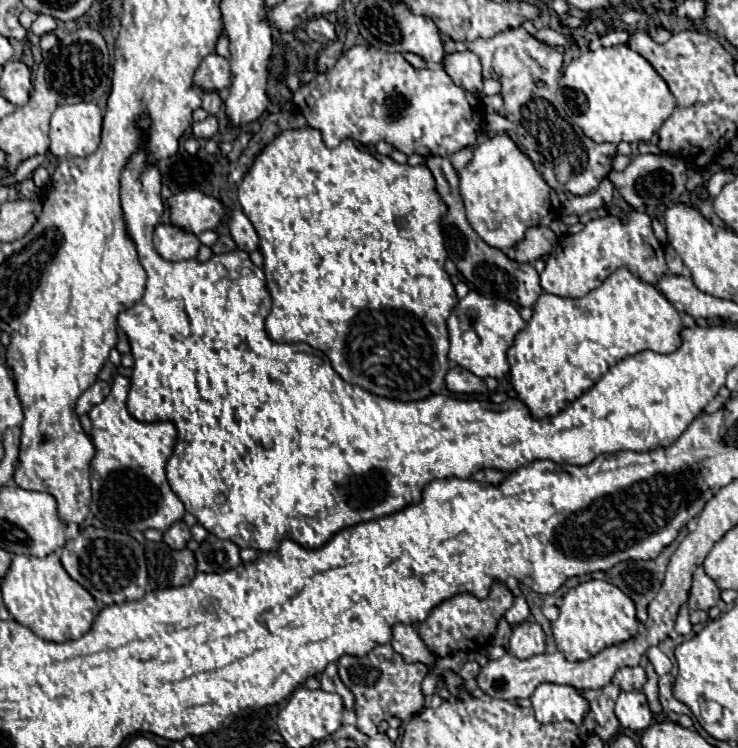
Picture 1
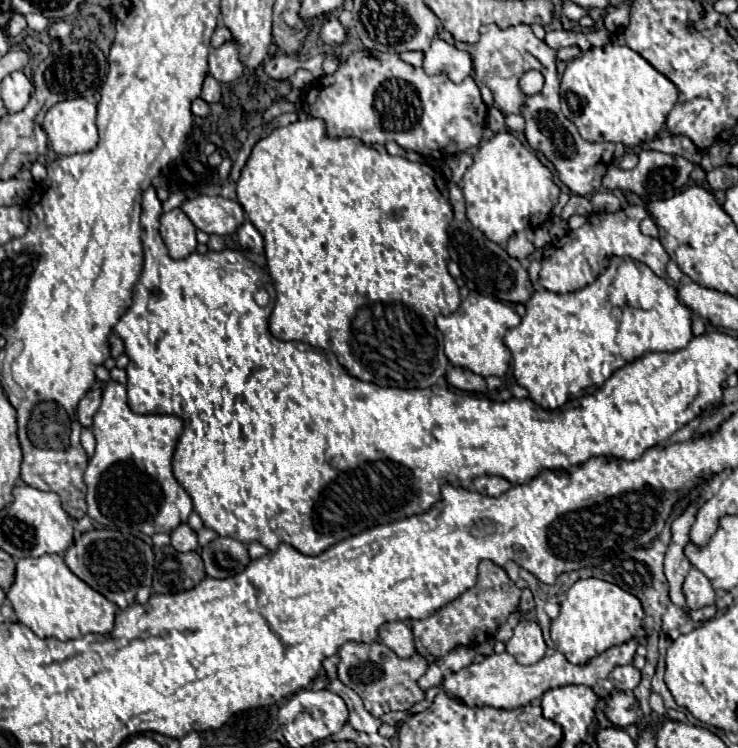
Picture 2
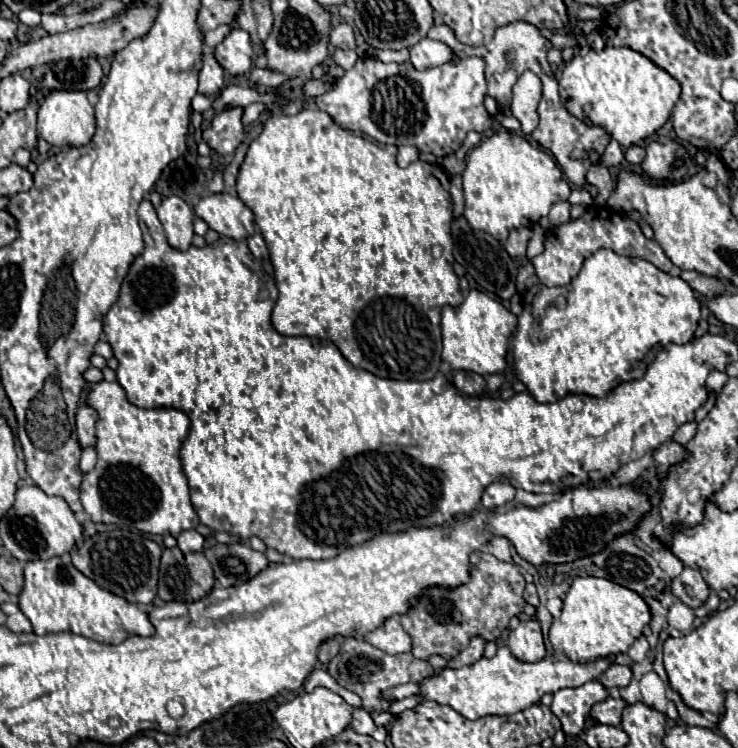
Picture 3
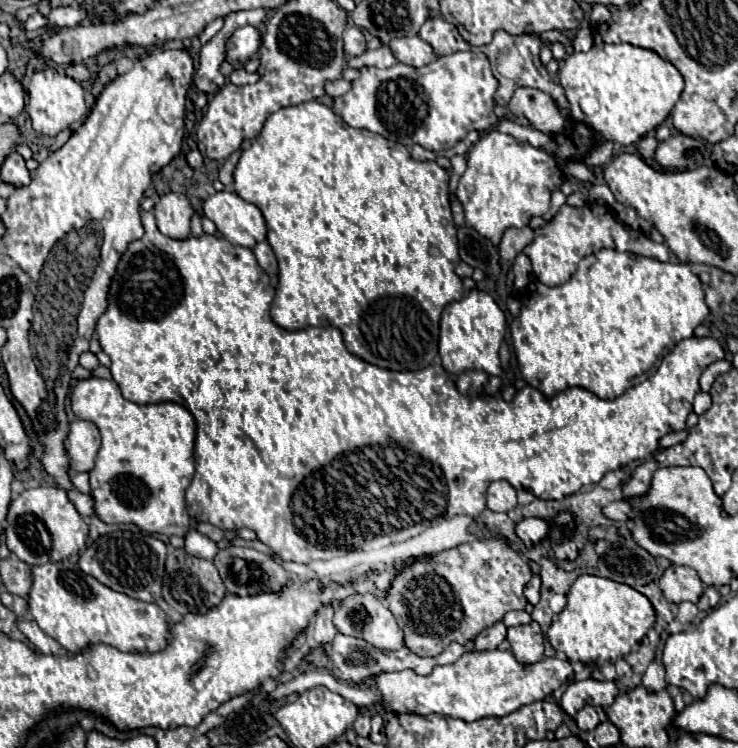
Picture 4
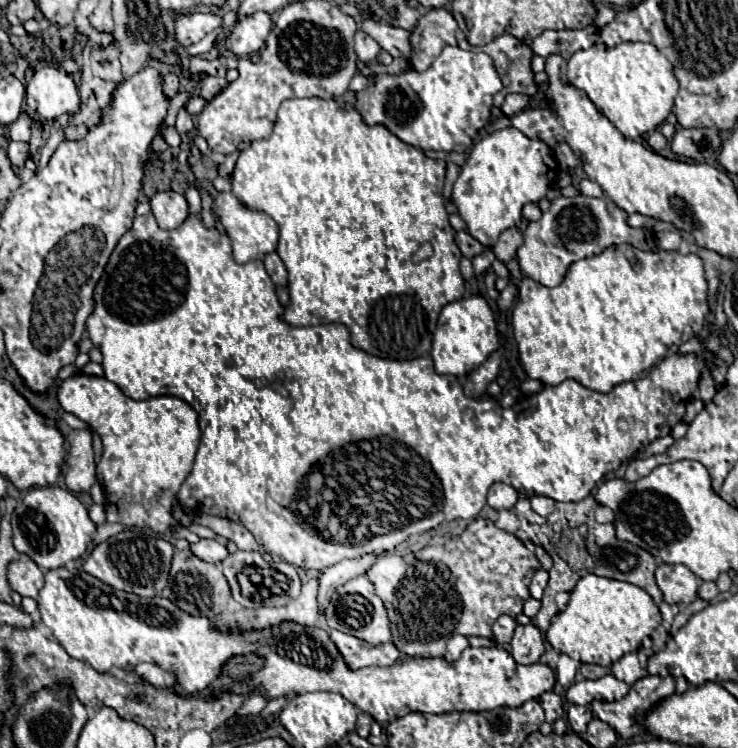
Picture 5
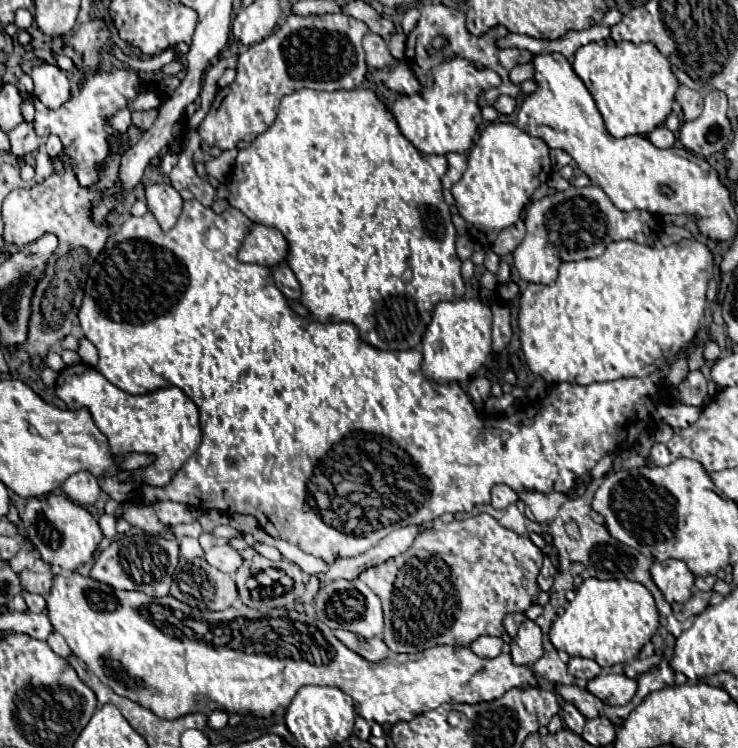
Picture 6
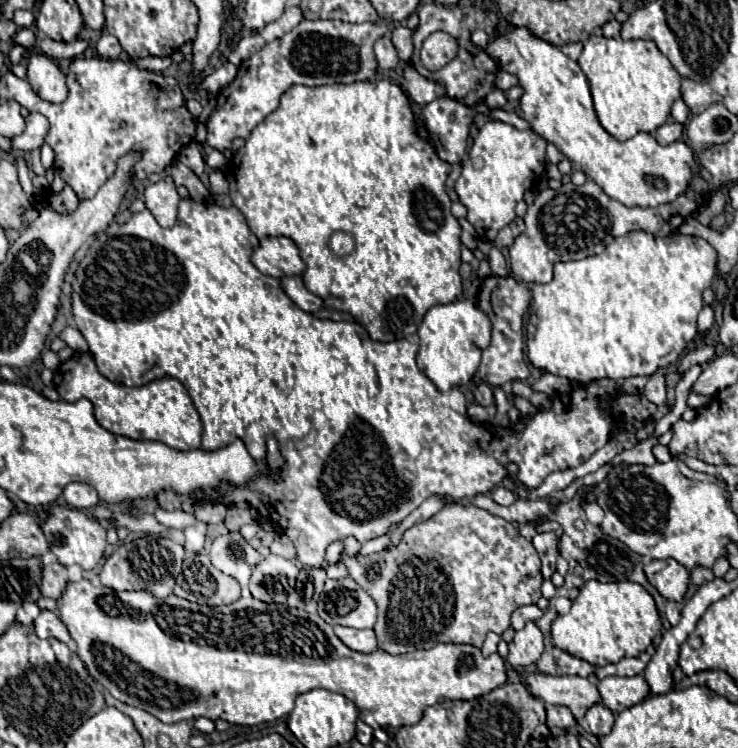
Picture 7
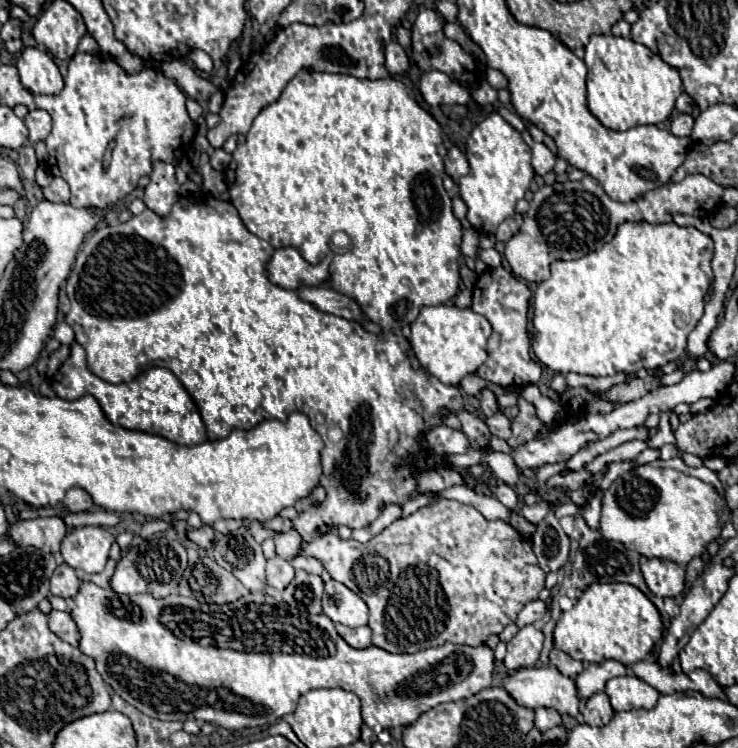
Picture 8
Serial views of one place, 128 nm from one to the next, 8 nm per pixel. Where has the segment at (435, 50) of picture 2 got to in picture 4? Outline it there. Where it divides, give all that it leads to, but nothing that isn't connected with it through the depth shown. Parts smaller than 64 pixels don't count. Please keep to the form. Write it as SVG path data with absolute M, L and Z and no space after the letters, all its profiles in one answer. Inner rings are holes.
M420 36L392 38L390 42L386 42L386 46L392 50L392 54L396 56L398 62L416 66L416 68L430 64L436 58L432 48L428 48L428 44L424 44L424 40L420 40Z

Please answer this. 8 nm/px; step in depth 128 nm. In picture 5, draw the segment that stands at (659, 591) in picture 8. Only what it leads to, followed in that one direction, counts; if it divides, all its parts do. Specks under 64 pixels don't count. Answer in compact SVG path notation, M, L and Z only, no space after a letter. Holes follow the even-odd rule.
M660 564L656 568L656 582L668 604L690 604L698 598L700 580L682 564Z

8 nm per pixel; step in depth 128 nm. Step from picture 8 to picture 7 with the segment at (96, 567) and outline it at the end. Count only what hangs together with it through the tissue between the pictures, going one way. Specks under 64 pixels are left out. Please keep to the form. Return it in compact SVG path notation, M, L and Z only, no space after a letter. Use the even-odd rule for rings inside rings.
M50 506L48 512L50 512L50 518L44 520L42 528L48 538L50 552L58 558L58 562L64 566L80 564L84 570L96 568L104 556L106 546L108 546L106 530L100 526L100 522L82 514L80 510L70 510L64 506Z

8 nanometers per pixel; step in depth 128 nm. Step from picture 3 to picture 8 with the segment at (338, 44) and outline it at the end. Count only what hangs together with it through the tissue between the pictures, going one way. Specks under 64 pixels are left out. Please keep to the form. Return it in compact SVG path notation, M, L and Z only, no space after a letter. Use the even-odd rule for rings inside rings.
M390 42L384 52L386 52L386 68L388 68L388 72L392 76L402 74L402 72L406 72L410 68L410 58L408 58L406 50L398 42Z

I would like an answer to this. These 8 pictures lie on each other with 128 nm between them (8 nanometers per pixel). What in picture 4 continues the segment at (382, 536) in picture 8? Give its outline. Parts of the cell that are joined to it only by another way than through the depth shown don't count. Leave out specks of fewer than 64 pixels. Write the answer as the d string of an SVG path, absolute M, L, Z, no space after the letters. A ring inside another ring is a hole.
M492 536L488 540L472 540L432 556L408 560L390 582L390 588L386 592L386 604L404 632L406 646L416 656L438 656L450 642L466 644L484 628L492 626L496 620L502 620L506 612L524 610L526 598L522 590L530 578L532 570L528 562L510 548L506 538Z

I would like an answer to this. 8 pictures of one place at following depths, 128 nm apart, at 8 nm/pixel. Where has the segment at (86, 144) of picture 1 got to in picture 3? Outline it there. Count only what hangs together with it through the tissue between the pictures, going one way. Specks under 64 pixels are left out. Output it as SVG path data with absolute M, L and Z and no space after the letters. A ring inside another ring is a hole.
M50 90L38 108L38 134L52 146L80 146L92 138L94 132L94 108L90 106L86 92L82 90Z

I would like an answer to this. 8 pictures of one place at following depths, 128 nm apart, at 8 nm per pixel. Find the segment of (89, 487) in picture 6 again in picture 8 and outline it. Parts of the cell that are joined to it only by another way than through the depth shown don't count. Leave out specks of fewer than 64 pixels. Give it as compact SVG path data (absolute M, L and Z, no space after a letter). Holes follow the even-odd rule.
M72 488L64 496L64 508L70 512L90 512L94 510L94 502L82 488Z

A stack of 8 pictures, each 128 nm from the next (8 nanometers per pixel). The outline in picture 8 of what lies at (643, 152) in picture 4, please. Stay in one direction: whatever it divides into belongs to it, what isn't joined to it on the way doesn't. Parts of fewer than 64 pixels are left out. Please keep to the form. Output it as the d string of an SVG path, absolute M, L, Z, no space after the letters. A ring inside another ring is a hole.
M676 114L670 122L670 132L674 136L690 136L694 126L694 118L690 114Z

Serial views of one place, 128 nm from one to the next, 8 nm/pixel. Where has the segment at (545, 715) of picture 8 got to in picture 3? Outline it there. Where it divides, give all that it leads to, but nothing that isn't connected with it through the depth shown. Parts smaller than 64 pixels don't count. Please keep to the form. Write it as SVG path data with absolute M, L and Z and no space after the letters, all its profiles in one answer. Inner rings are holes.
M608 698L604 702L598 702L592 706L592 710L596 712L590 712L590 716L596 720L598 716L598 722L600 724L610 724L610 726L618 726L620 724L620 716L622 716L622 710L624 710L624 700L614 700L614 698Z

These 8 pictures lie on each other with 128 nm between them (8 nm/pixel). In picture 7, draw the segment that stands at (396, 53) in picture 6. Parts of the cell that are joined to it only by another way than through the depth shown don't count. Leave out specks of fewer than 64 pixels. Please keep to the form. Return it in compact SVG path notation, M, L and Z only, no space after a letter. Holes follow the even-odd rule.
M396 26L392 30L392 42L394 42L396 50L398 50L400 60L410 60L412 50L414 50L412 48L412 30L406 28L406 26Z

